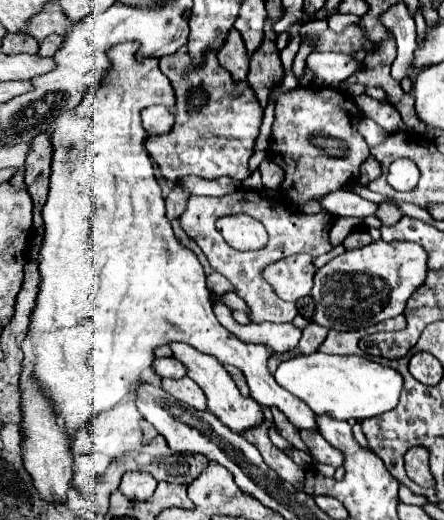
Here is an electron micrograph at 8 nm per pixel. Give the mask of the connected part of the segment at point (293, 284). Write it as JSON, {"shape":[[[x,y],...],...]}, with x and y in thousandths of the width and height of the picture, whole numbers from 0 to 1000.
{"shape":[[[667,488],[640,500],[626,500],[595,515],[590,535],[617,554],[626,573],[667,581],[680,569],[694,569],[707,546],[712,515],[694,488]]]}

